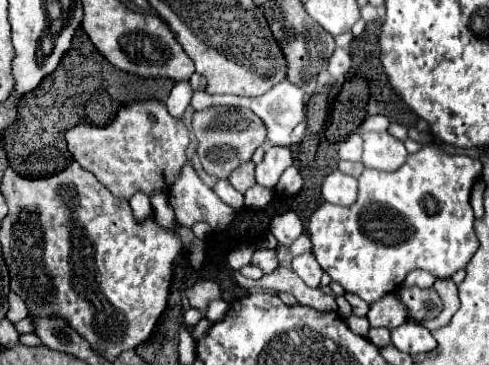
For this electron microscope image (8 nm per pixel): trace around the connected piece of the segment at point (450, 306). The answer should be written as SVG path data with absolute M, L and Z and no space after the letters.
M446 278L446 280L436 280L436 292L440 294L440 298L442 298L442 302L444 302L444 310L442 310L442 314L440 314L438 318L424 322L424 326L426 326L428 330L442 328L446 322L450 322L450 318L454 316L454 312L460 308L458 288L456 288L456 284L452 282L452 278Z

